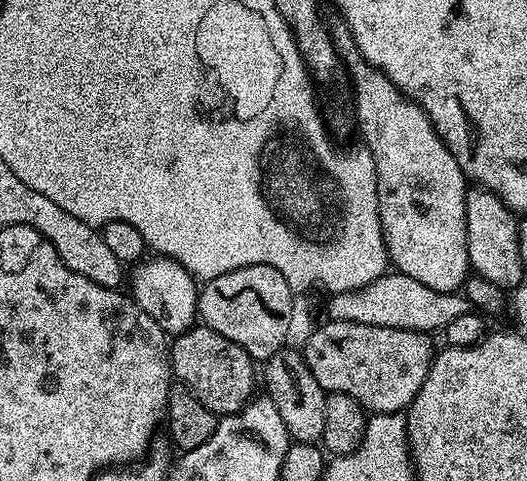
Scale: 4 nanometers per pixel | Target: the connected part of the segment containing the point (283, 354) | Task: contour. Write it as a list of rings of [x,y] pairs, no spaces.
[[[288,346],[281,349],[265,363],[265,391],[278,407],[282,420],[286,423],[289,437],[295,443],[317,443],[324,435],[327,393],[306,366],[303,353],[299,349],[291,348]]]

